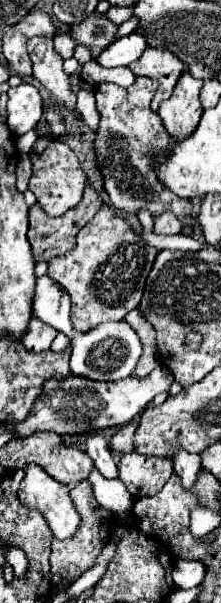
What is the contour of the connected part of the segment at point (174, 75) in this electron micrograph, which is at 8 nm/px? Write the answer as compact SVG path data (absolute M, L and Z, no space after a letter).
M148 48L136 62L130 64L130 70L136 76L148 76L160 84L154 96L154 110L158 110L160 102L172 96L172 90L184 72L184 64L170 50Z

